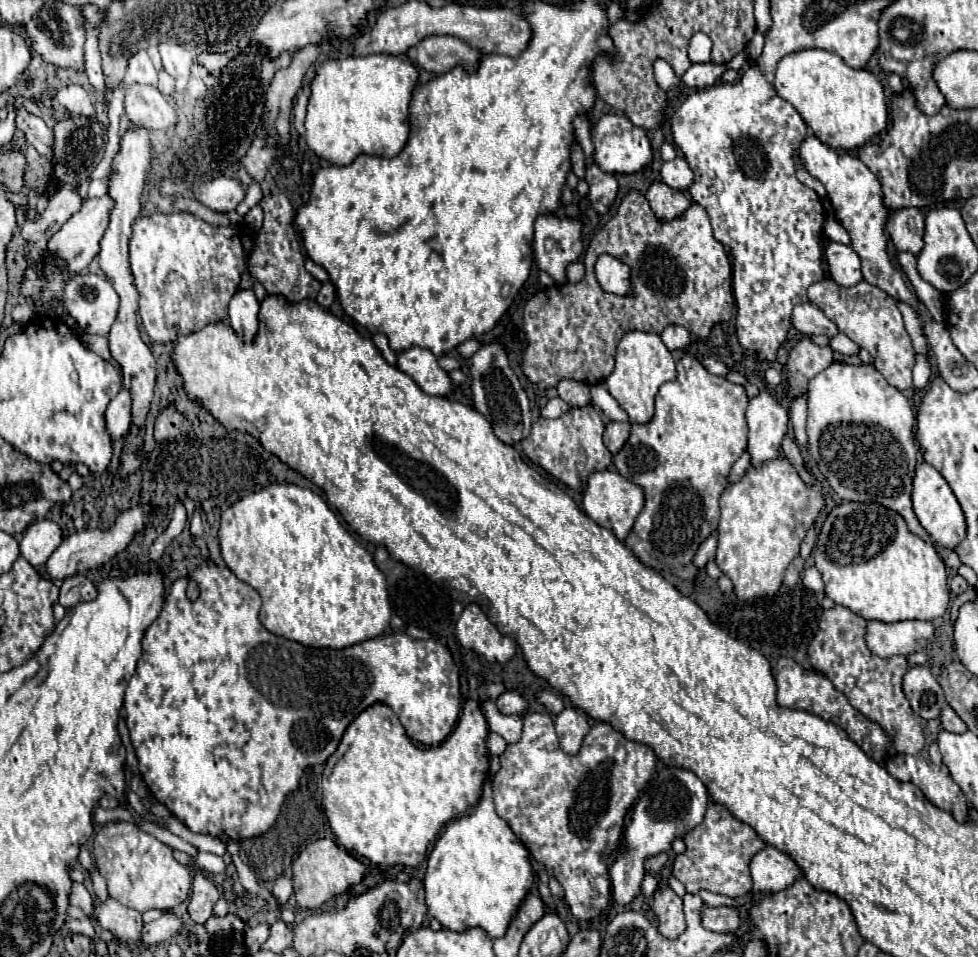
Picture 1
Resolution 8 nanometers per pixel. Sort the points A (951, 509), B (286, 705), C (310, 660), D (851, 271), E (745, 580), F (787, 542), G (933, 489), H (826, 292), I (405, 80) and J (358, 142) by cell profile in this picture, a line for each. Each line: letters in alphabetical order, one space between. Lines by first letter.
A G
B C
D
E F
H
I J

